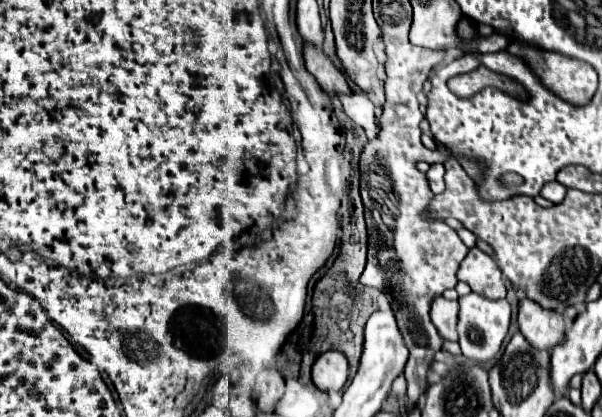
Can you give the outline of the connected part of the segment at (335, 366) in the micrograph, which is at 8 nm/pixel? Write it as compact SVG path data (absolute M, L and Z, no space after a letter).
M340 351L322 353L312 365L312 381L322 391L342 391L348 381L348 359Z

